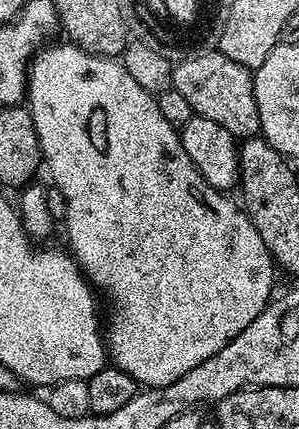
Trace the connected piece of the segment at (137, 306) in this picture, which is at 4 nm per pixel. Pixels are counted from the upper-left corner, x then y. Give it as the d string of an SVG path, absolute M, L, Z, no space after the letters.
M70 42L52 43L50 46L44 47L36 54L35 59L29 65L27 74L27 91L25 93L26 107L31 110L33 118L33 126L37 126L37 138L39 145L43 151L43 159L45 168L51 171L50 183L61 190L61 194L65 194L65 206L67 207L67 215L65 217L65 225L67 224L67 241L66 247L69 249L76 262L79 263L79 270L87 277L88 284L92 288L103 292L107 295L107 300L111 303L111 313L105 316L105 347L110 363L116 368L125 370L125 374L129 374L129 378L133 378L143 388L160 388L161 386L169 386L173 382L177 382L177 378L182 378L186 372L193 370L193 366L201 366L201 362L205 362L205 358L213 358L213 354L217 354L217 350L221 350L221 346L229 346L229 342L233 342L233 338L237 338L237 334L241 334L241 330L245 330L245 326L249 326L249 322L253 322L253 318L257 318L257 314L264 312L273 299L275 288L275 272L277 273L277 265L271 259L271 252L265 246L265 242L261 242L261 234L257 234L257 230L253 226L253 222L247 217L247 213L243 211L238 203L235 204L230 199L230 195L217 191L213 186L209 186L209 182L205 182L205 178L201 178L201 174L197 170L197 166L193 166L193 162L189 158L189 154L185 154L185 146L181 146L181 138L178 131L169 126L169 122L165 122L165 114L161 114L159 109L159 101L151 93L141 90L141 86L137 86L137 82L129 74L129 70L125 70L122 63L118 59L110 56L94 56L85 51L84 48L78 48L76 44Z

